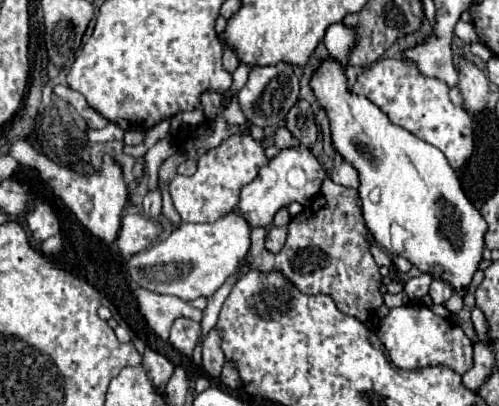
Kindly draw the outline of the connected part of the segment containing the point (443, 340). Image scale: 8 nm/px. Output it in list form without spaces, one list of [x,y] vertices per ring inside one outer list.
[[[408,303],[390,309],[390,313],[378,325],[378,339],[384,343],[392,363],[400,369],[424,369],[432,365],[444,365],[458,375],[466,373],[472,365],[472,341],[464,335],[462,327],[452,319],[434,315],[422,303]]]

